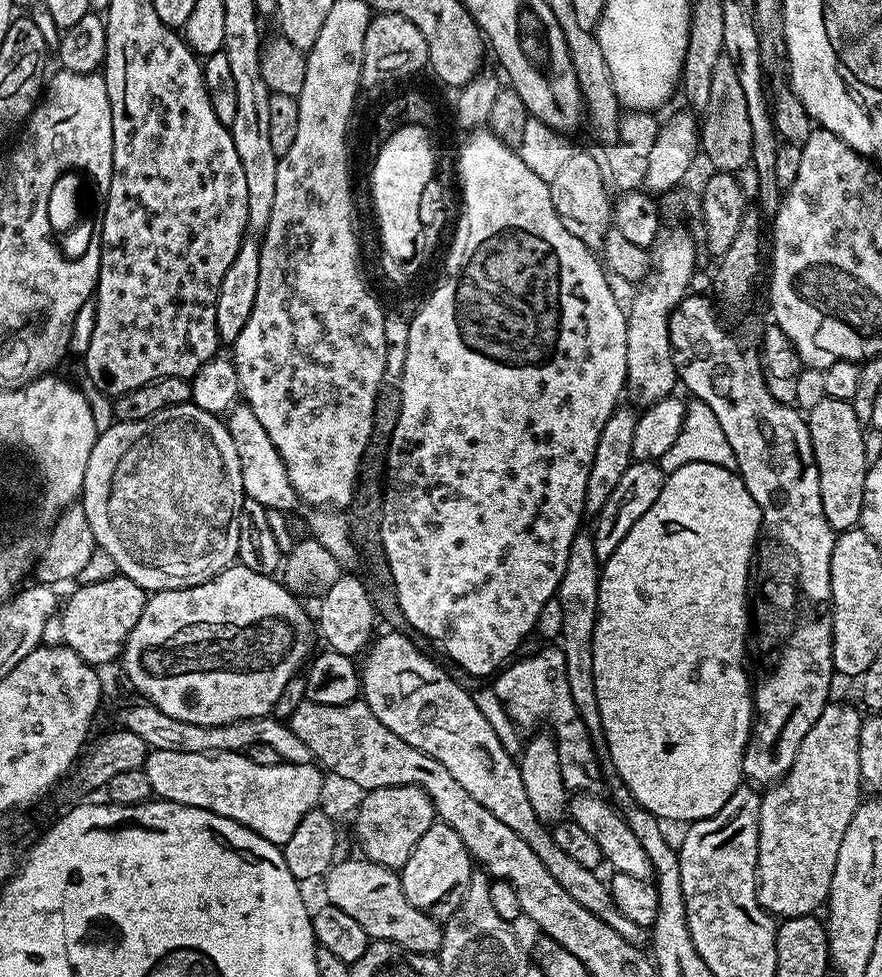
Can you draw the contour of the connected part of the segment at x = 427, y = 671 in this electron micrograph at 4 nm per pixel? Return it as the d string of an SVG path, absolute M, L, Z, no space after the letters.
M393 630L387 633L380 638L378 636L369 647L368 653L370 654L366 664L368 678L365 677L360 691L362 700L376 718L404 742L408 742L410 746L436 758L438 762L445 765L449 779L460 783L488 812L492 812L495 818L507 824L523 838L528 845L529 853L541 859L543 866L549 870L554 880L562 886L570 898L573 898L580 906L585 906L586 910L590 910L600 921L606 922L612 930L621 934L622 938L626 938L631 944L639 945L642 929L614 906L609 885L604 880L601 881L595 871L584 868L560 850L551 831L531 809L530 798L527 797L526 786L523 785L520 767L515 757L512 758L503 747L505 746L503 739L496 736L494 728L486 721L486 717L480 713L474 703L471 693L455 682L446 668L444 670L420 652L419 648L407 637L409 636L407 633Z

